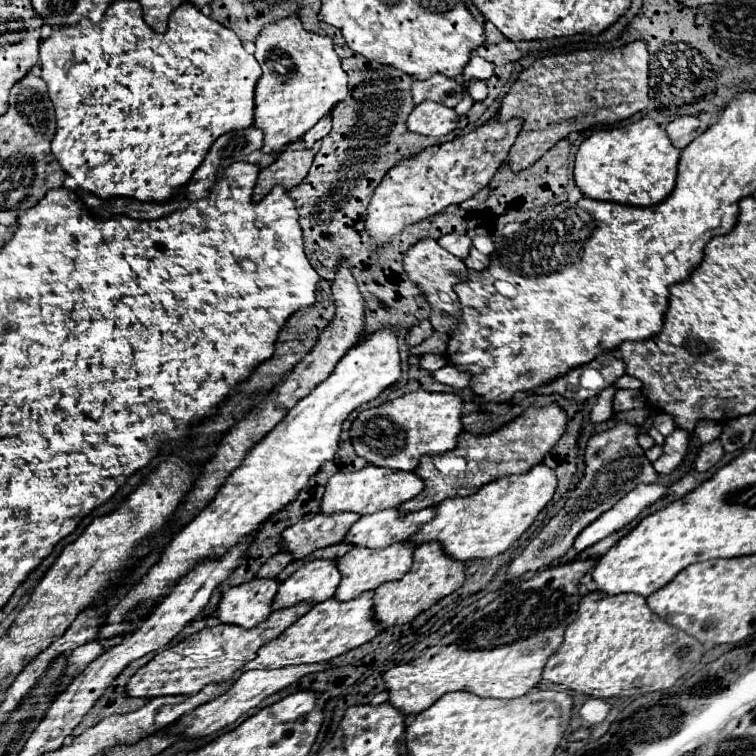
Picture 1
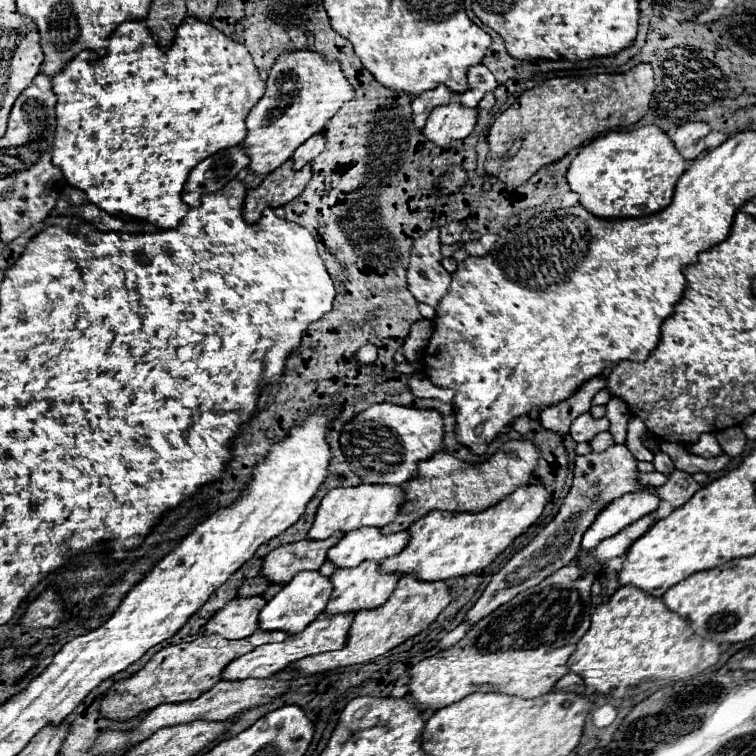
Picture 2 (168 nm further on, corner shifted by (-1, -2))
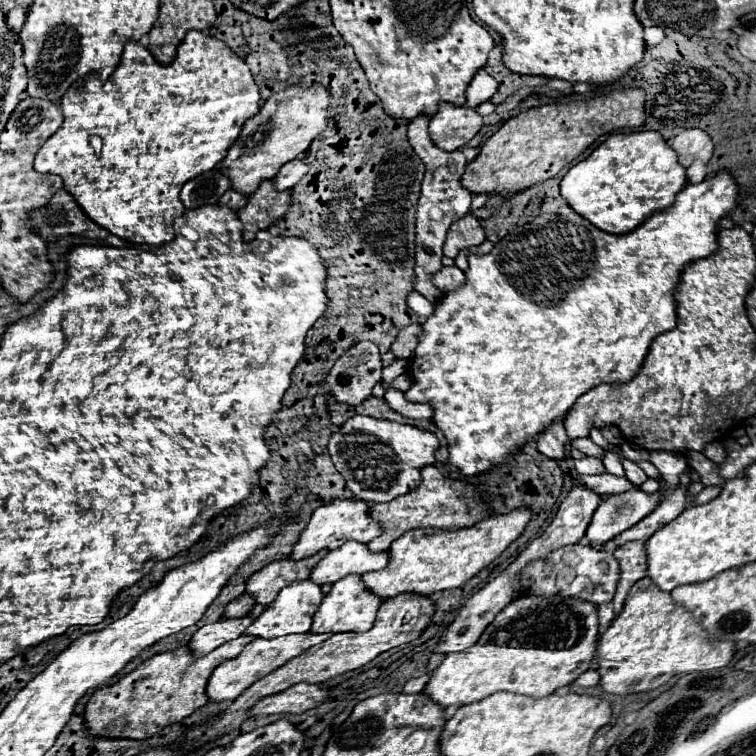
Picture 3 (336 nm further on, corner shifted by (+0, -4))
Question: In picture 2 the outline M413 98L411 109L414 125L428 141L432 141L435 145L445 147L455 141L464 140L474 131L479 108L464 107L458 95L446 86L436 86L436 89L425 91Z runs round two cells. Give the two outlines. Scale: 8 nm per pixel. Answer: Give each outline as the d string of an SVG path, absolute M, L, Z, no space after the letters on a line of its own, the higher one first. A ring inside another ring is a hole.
M444 85L436 86L436 89L431 89L418 96L414 96L411 102L411 109L412 119L416 129L422 132L430 112L436 106L449 104L450 100L455 100L457 97L457 94L454 94L453 91L447 89Z
M457 97L430 112L422 134L428 141L442 147L464 140L475 129L478 110L464 107Z

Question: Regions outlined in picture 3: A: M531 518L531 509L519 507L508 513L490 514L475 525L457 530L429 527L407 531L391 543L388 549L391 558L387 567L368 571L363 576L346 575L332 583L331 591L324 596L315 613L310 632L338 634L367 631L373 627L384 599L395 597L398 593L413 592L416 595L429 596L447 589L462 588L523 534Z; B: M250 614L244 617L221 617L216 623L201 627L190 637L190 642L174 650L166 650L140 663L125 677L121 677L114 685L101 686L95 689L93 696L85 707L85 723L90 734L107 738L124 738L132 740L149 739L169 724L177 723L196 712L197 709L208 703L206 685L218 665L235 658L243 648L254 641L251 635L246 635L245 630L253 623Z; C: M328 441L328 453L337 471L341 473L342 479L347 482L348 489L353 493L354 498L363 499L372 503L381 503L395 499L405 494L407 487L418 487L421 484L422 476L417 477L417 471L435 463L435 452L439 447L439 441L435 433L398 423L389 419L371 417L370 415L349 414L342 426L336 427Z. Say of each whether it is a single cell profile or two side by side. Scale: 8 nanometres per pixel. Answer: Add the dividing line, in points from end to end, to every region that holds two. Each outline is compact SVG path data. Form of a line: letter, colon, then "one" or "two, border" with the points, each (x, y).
A: two, border (362, 576), (365, 586), (377, 594), (381, 600)
B: two, border (244, 634), (223, 642), (209, 652), (200, 655), (188, 644)
C: one

